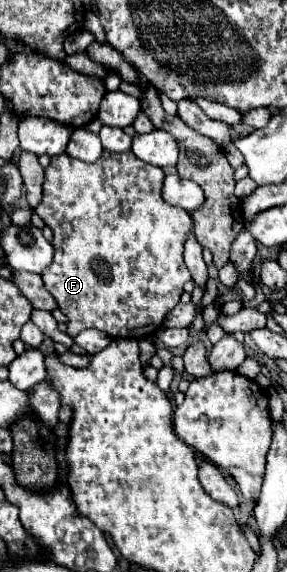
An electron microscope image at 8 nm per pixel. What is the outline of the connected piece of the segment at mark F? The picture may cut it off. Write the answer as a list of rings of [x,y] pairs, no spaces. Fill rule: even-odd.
[[[105,151],[99,161],[95,163],[83,163],[79,159],[69,157],[67,153],[51,157],[49,167],[45,169],[45,181],[43,181],[43,201],[41,205],[35,209],[35,213],[45,221],[45,225],[49,225],[53,229],[53,247],[55,247],[55,255],[53,255],[53,265],[49,265],[41,277],[45,281],[45,287],[49,289],[49,293],[57,299],[59,309],[69,317],[69,325],[67,325],[67,333],[71,337],[75,337],[79,331],[83,329],[99,329],[105,331],[109,337],[127,337],[127,339],[143,339],[153,335],[161,325],[165,315],[179,303],[181,293],[183,293],[183,285],[185,281],[191,279],[189,269],[183,263],[183,243],[187,239],[187,235],[193,231],[193,219],[185,209],[175,209],[173,205],[167,205],[161,197],[161,185],[163,185],[165,173],[161,167],[155,165],[147,165],[145,161],[139,161],[135,157],[133,151],[125,151],[125,153],[111,153]]]

